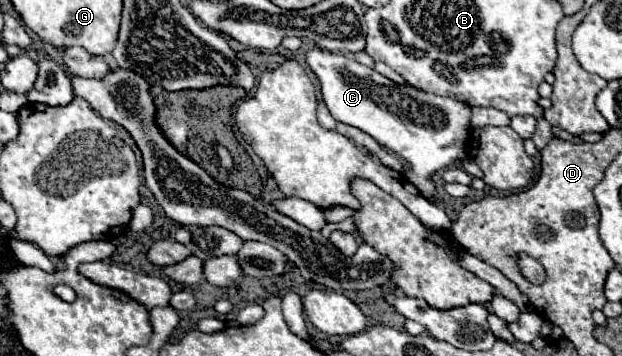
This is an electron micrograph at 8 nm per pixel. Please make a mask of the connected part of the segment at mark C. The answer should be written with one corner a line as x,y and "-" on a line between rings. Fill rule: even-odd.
310,50
306,60
320,80
320,92
332,118
336,122
360,128
380,146
402,156
410,164
408,180
416,184
426,198
436,200
434,184
428,180
428,176
468,156
470,108
454,98
436,96
408,84
396,84
344,54

